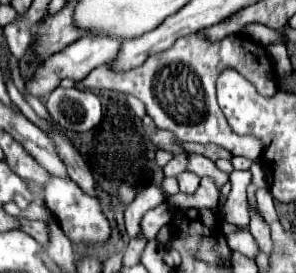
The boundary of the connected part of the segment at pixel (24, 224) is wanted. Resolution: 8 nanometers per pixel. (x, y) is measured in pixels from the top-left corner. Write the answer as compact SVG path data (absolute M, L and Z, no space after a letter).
M21 219L21 231L31 233L43 247L49 245L49 229L47 229L47 223L43 223L43 221L27 221L27 219Z

